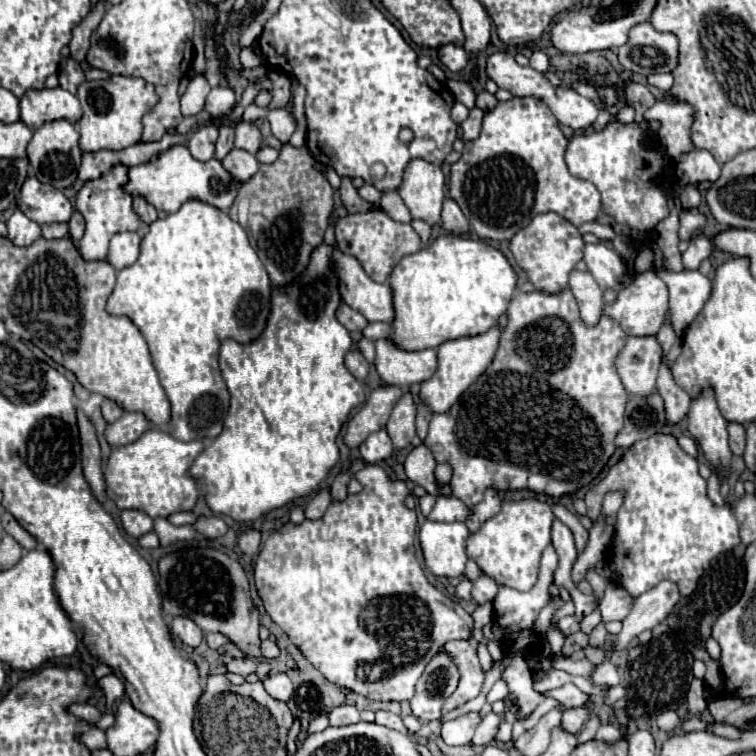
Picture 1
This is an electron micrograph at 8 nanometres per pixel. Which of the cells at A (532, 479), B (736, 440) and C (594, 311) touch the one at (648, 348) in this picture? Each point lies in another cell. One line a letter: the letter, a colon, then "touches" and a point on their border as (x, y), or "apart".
A: touches (616, 371)
B: apart
C: apart

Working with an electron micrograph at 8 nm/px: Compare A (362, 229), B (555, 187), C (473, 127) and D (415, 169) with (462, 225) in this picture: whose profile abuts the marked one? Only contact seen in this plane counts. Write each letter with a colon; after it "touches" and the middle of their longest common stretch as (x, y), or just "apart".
A: apart
B: touches (461, 211)
C: apart
D: touches (441, 210)

